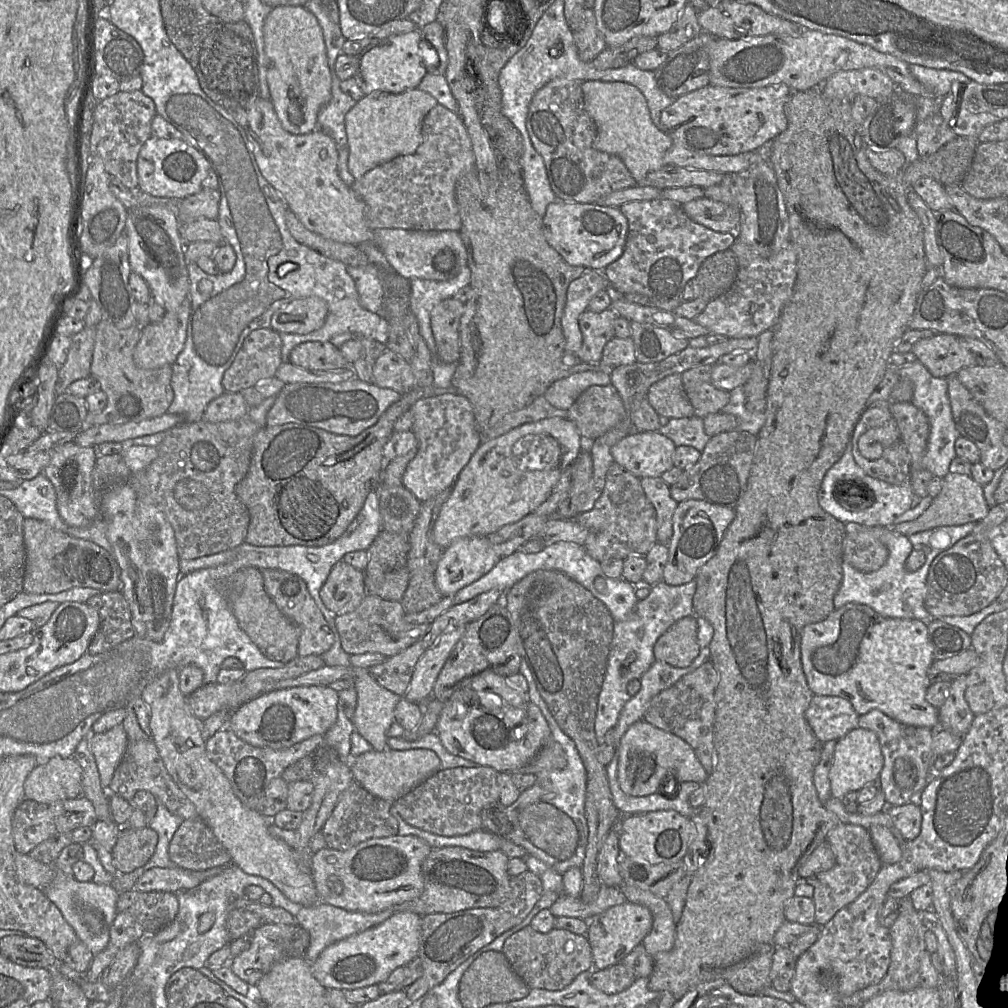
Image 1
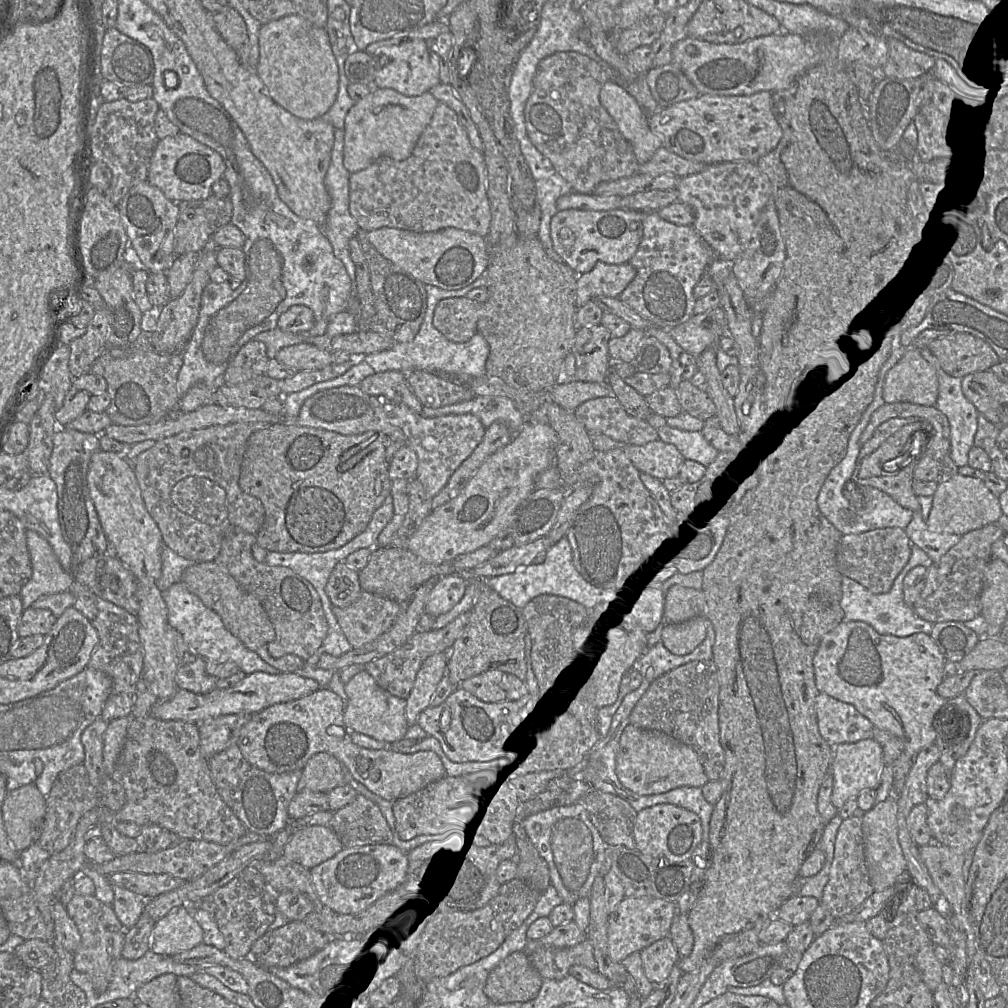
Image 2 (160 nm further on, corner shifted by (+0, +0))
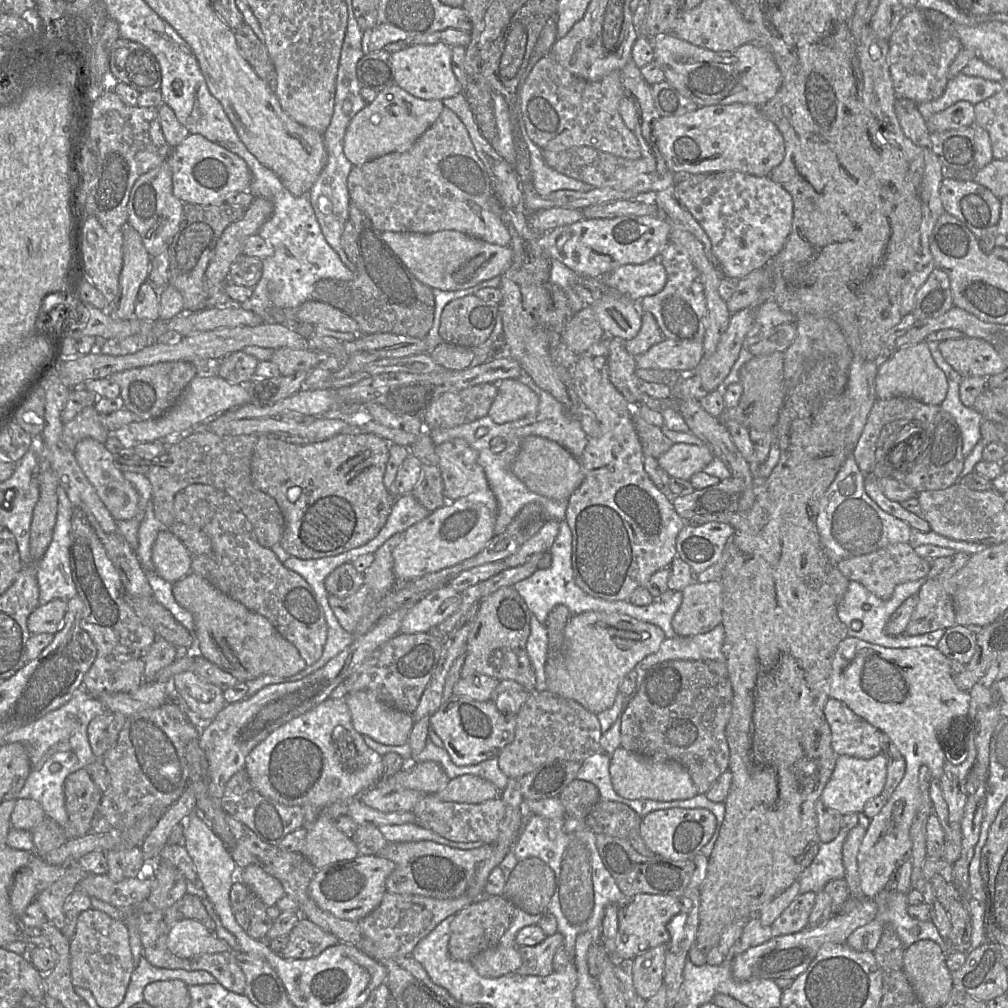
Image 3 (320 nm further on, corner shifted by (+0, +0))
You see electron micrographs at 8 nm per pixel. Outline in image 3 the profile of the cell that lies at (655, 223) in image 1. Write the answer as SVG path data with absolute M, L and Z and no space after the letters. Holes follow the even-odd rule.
M671 241L655 259L664 266L667 281L660 292L638 301L640 310L650 312L654 316L665 338L679 342L703 342L707 307L704 286L698 270L688 256Z

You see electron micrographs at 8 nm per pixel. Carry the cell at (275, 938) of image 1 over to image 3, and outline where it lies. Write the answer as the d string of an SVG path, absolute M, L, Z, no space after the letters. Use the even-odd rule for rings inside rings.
M306 917L296 923L288 934L289 941L280 955L285 959L310 959L337 944L336 936L320 928Z

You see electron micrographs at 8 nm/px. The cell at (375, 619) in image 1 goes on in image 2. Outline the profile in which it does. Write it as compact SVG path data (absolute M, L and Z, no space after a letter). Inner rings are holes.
M364 591L346 608L332 605L332 613L353 649L386 632L399 610L400 605L396 601Z

